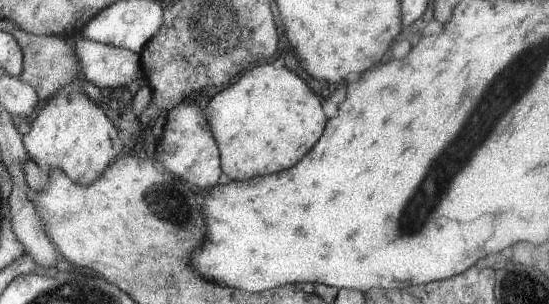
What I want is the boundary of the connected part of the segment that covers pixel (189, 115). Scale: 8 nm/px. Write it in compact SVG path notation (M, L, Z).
M179 102L171 110L171 113L166 113L166 124L158 147L155 143L157 159L163 169L172 171L179 179L184 179L198 191L204 192L215 186L224 172L221 171L223 161L219 161L219 144L201 109Z

